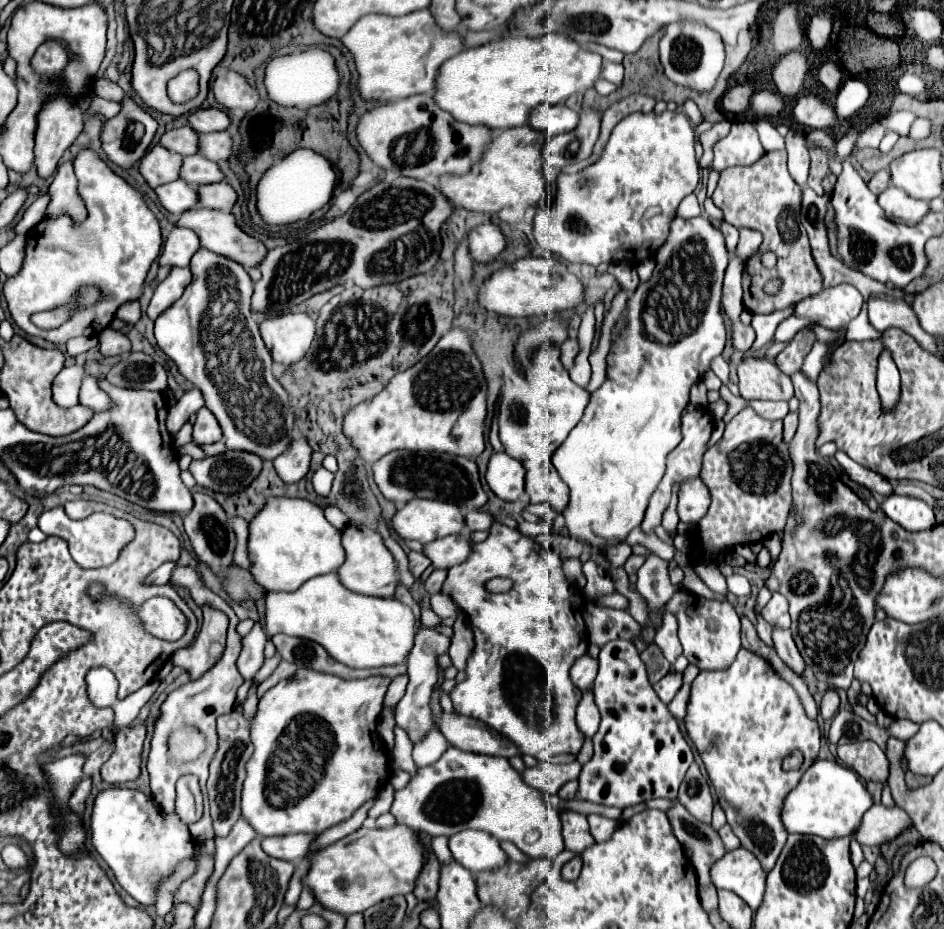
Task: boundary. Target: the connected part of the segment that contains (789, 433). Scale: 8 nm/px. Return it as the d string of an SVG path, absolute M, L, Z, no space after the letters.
M790 412L786 418L784 418L784 440L790 442L794 432L796 432L796 426L798 426L798 414L796 412Z

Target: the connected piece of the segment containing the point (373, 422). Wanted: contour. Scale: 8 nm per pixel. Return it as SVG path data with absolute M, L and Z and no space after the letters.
M452 328L418 364L398 372L374 398L350 408L342 432L366 464L394 450L452 452L476 458L484 452L486 396L488 386L472 336L464 328Z

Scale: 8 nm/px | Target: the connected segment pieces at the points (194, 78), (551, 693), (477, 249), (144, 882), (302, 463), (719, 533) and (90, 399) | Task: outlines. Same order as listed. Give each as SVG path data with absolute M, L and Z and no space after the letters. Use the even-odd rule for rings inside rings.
M184 70L178 76L174 76L168 82L168 96L174 104L184 104L188 100L192 100L192 96L196 96L198 92L198 72L196 70Z
M494 524L490 528L490 536L472 548L470 558L448 570L444 592L466 614L476 642L466 668L468 678L456 684L454 692L450 694L456 712L486 722L496 732L508 736L522 754L530 754L538 760L548 760L566 752L576 754L584 744L584 736L574 720L576 706L582 700L582 690L572 684L570 668L588 652L586 626L582 620L586 600L582 592L564 578L560 560L532 538L520 536L518 530L504 524ZM496 576L510 578L514 582L512 590L490 594L484 584Z
M488 222L488 224L476 226L470 232L468 244L470 244L472 260L478 264L488 264L502 254L502 250L506 248L506 238L498 226Z
M182 776L176 784L176 808L174 812L164 812L152 796L130 790L130 788L110 788L98 794L92 812L92 844L98 854L108 862L114 870L120 886L142 906L154 906L158 888L164 884L168 876L172 876L182 860L192 856L196 860L196 872L184 880L176 894L176 904L190 904L192 908L200 908L202 892L206 880L214 870L214 856L204 856L196 852L196 842L188 832L188 824L200 820L202 816L202 792L198 790L198 782L194 776Z
M296 438L296 440L292 440L292 444L288 444L288 452L276 456L274 468L286 484L292 484L308 474L310 456L312 456L312 448L310 448L308 440Z
M752 408L738 412L726 424L724 436L704 454L700 478L712 494L712 504L696 526L692 562L706 556L706 544L726 552L738 544L762 542L770 534L782 532L792 504L792 460L788 444L782 440L780 420L764 420Z
M84 376L82 388L80 388L80 404L86 408L92 408L92 412L106 412L108 408L114 408L112 398L106 396L104 390L98 388L94 376Z

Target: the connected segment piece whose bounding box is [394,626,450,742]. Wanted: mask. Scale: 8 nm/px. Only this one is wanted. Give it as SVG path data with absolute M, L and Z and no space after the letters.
M418 626L418 630L416 630L416 644L414 644L414 648L410 652L412 656L408 656L408 676L410 676L410 682L408 682L404 698L398 702L396 712L394 712L396 724L410 734L412 742L422 740L422 736L428 730L432 730L430 694L432 694L432 690L434 690L434 686L438 684L438 678L440 678L438 676L438 658L442 654L448 654L448 648L450 648L450 638L448 636L440 634L434 628Z

